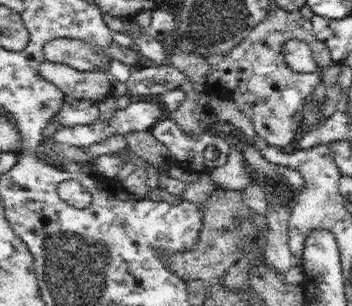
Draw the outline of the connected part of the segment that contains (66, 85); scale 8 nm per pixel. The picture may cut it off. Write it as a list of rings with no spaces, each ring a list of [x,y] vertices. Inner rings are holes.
[[[44,59],[38,67],[38,74],[72,99],[97,102],[112,93],[112,83],[106,72],[78,71],[64,63],[52,63]]]

